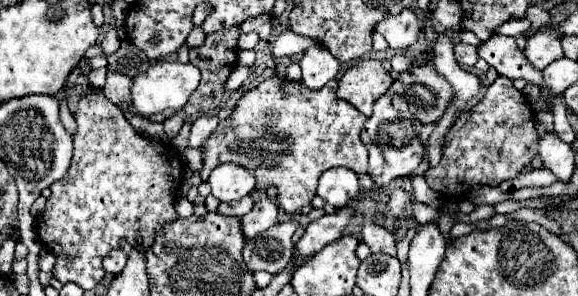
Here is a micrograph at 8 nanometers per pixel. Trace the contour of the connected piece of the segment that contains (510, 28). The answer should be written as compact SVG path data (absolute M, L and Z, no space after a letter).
M516 19L513 21L508 21L500 27L497 27L496 33L514 37L518 41L517 45L519 49L523 51L526 45L524 34L530 27L531 23L528 19Z

